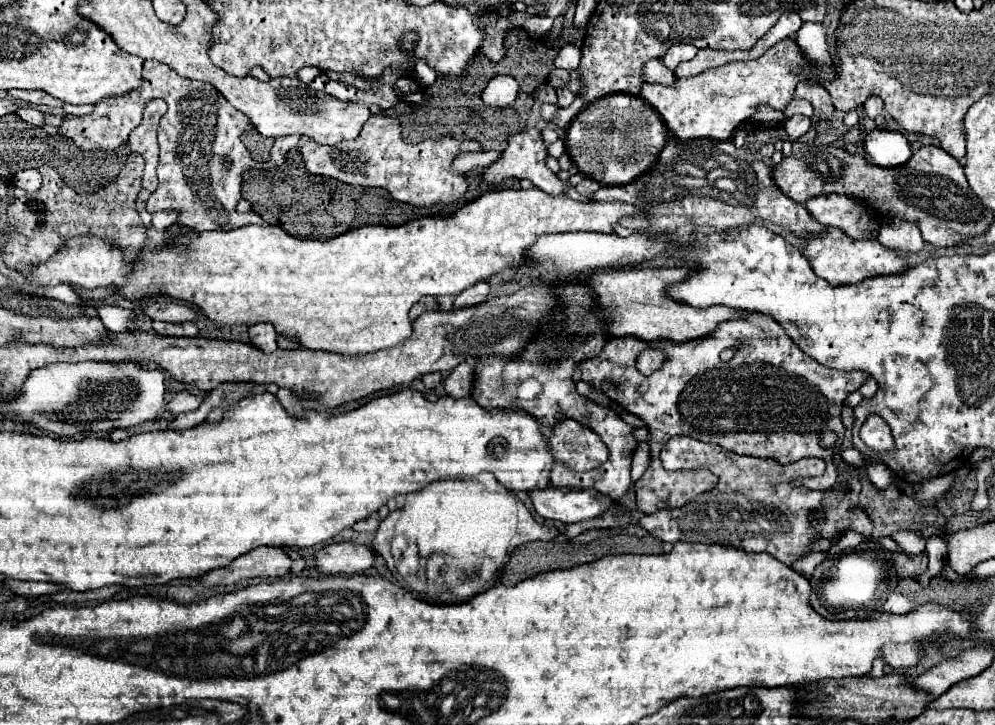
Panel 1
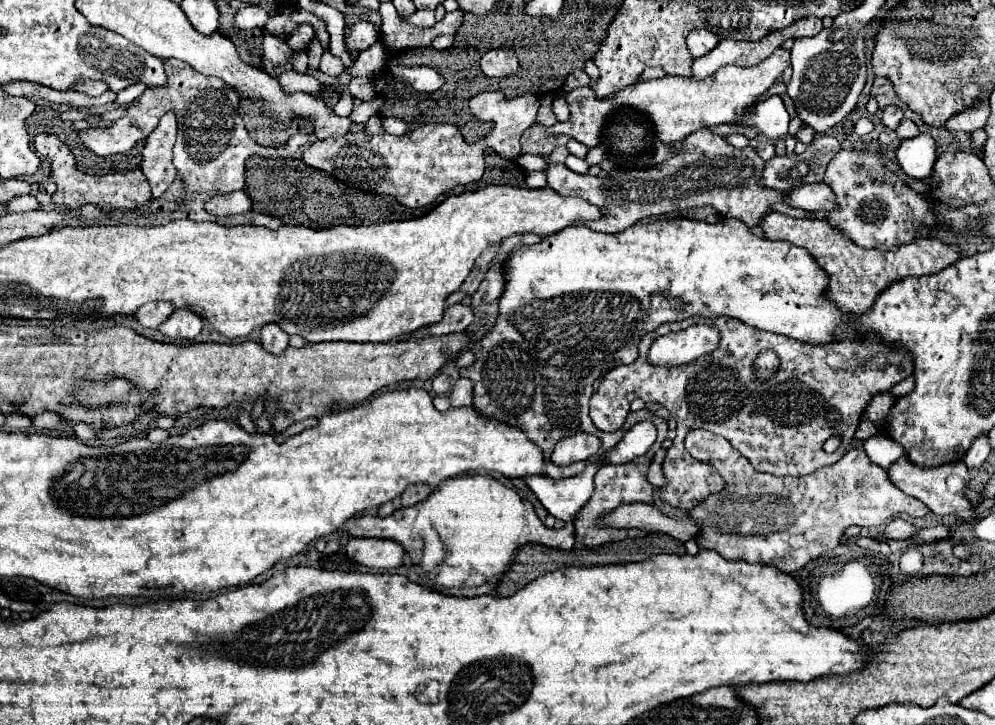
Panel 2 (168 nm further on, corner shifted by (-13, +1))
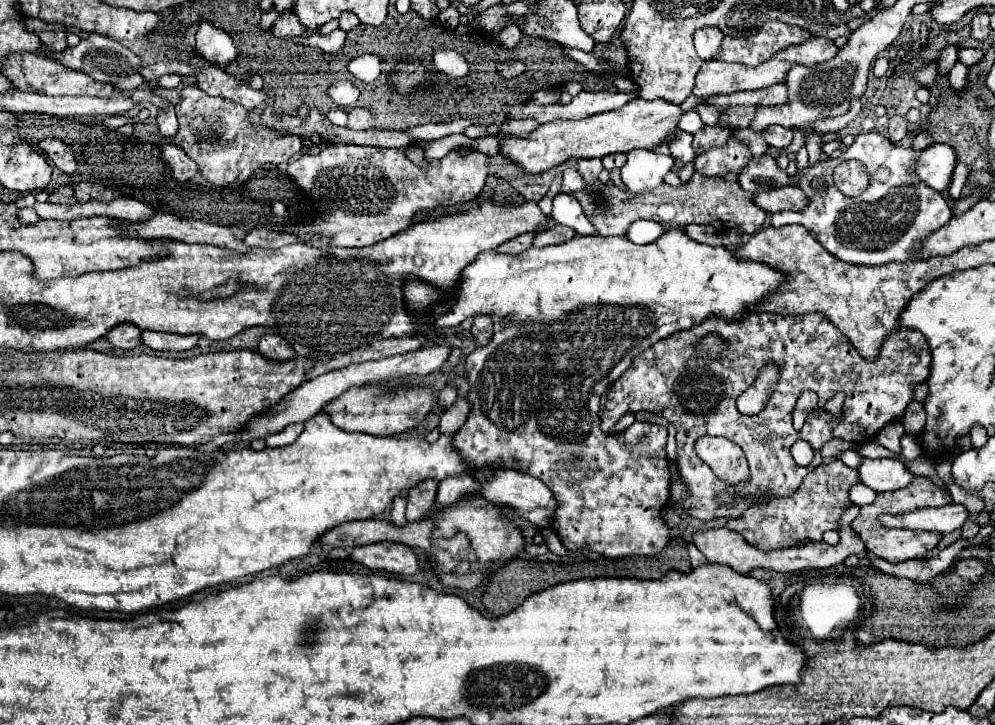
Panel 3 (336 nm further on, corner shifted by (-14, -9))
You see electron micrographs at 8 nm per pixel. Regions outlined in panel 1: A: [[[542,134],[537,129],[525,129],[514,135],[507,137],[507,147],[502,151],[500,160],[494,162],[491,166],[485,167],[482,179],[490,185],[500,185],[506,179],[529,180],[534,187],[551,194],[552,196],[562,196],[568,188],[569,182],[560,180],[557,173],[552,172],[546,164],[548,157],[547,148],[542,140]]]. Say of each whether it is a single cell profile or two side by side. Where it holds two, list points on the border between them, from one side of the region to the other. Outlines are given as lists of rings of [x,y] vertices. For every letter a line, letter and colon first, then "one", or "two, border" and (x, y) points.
A: one

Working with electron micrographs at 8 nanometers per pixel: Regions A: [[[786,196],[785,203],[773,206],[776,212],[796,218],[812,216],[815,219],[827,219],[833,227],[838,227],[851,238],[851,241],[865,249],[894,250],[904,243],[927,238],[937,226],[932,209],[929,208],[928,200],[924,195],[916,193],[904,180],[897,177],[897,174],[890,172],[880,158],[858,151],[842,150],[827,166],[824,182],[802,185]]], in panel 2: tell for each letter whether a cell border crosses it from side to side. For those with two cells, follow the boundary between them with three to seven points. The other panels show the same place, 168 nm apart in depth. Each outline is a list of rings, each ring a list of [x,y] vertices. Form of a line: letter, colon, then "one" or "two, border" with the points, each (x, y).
A: two, border (823, 182), (835, 195), (837, 204), (831, 210), (807, 211), (785, 203)

